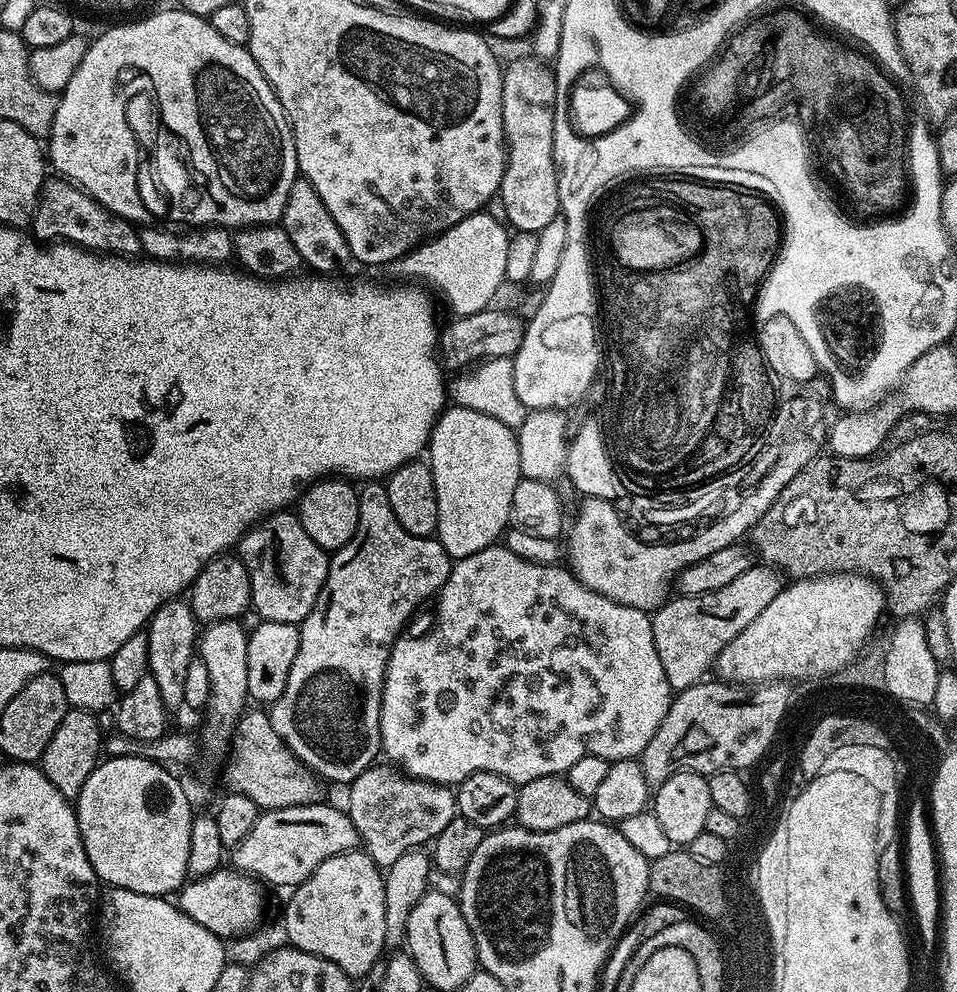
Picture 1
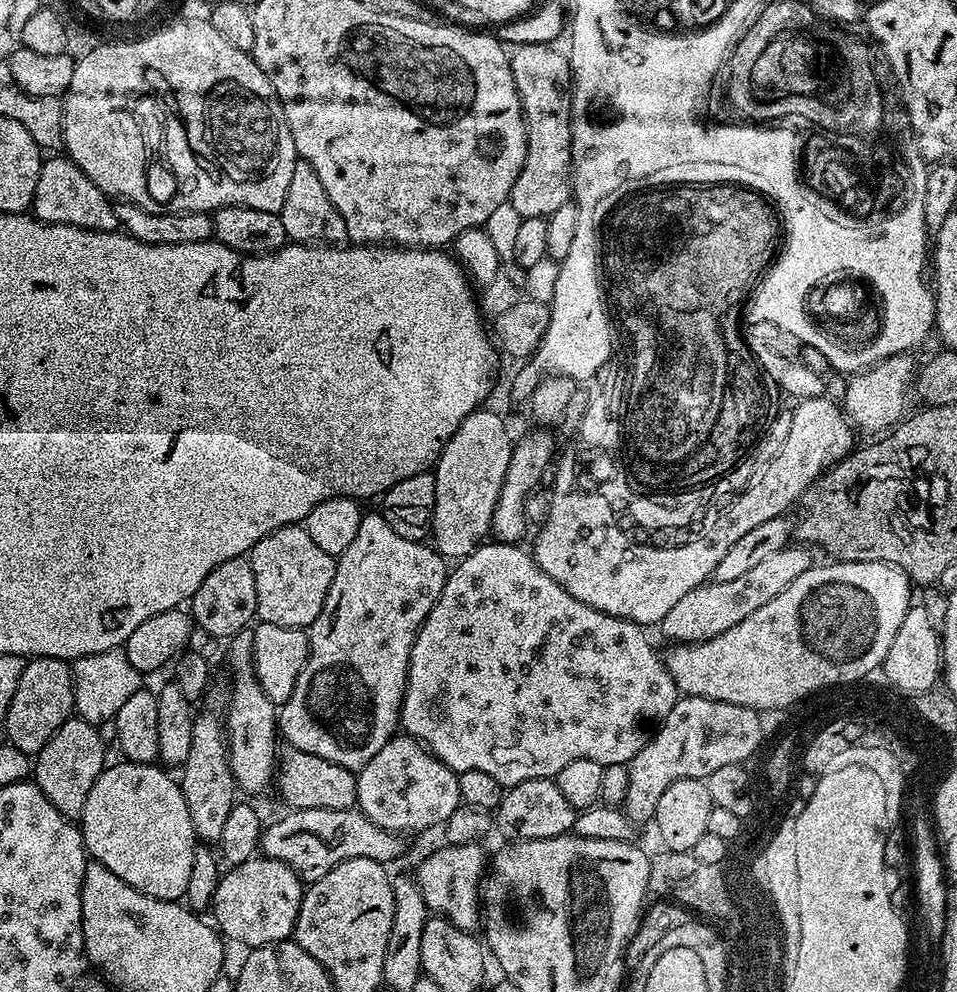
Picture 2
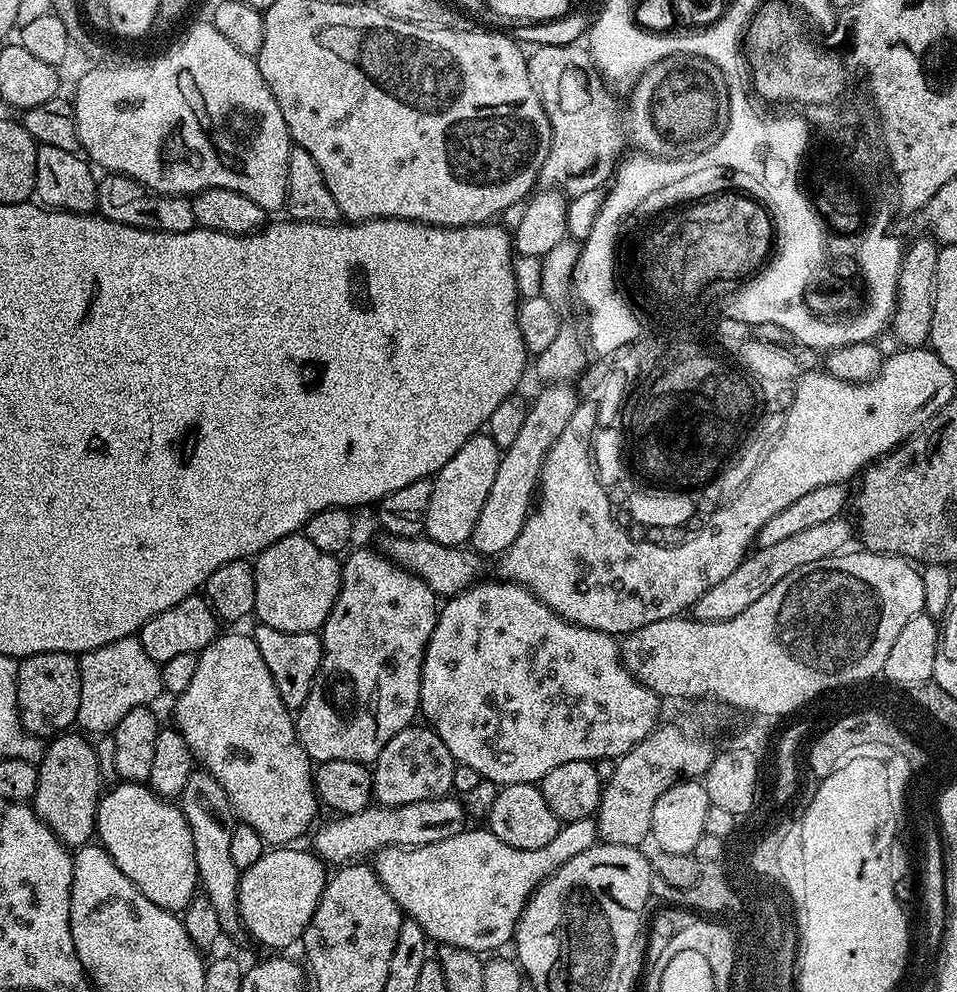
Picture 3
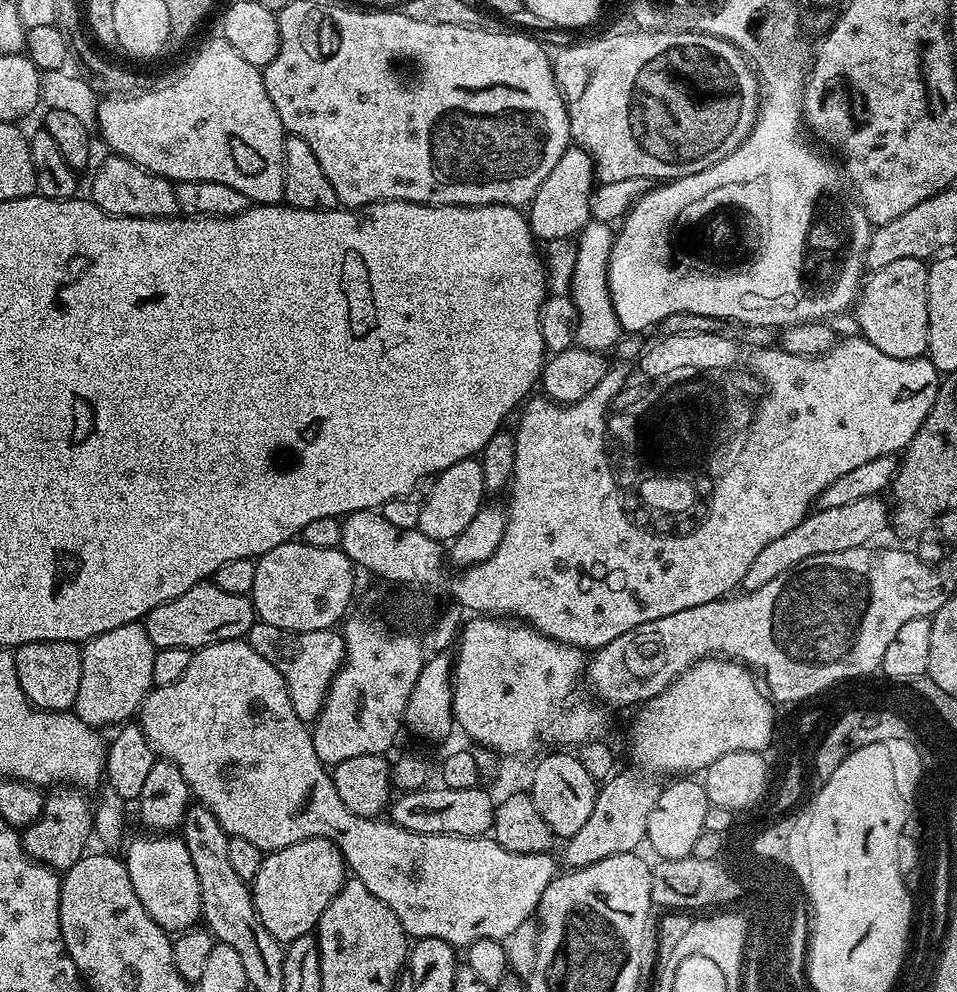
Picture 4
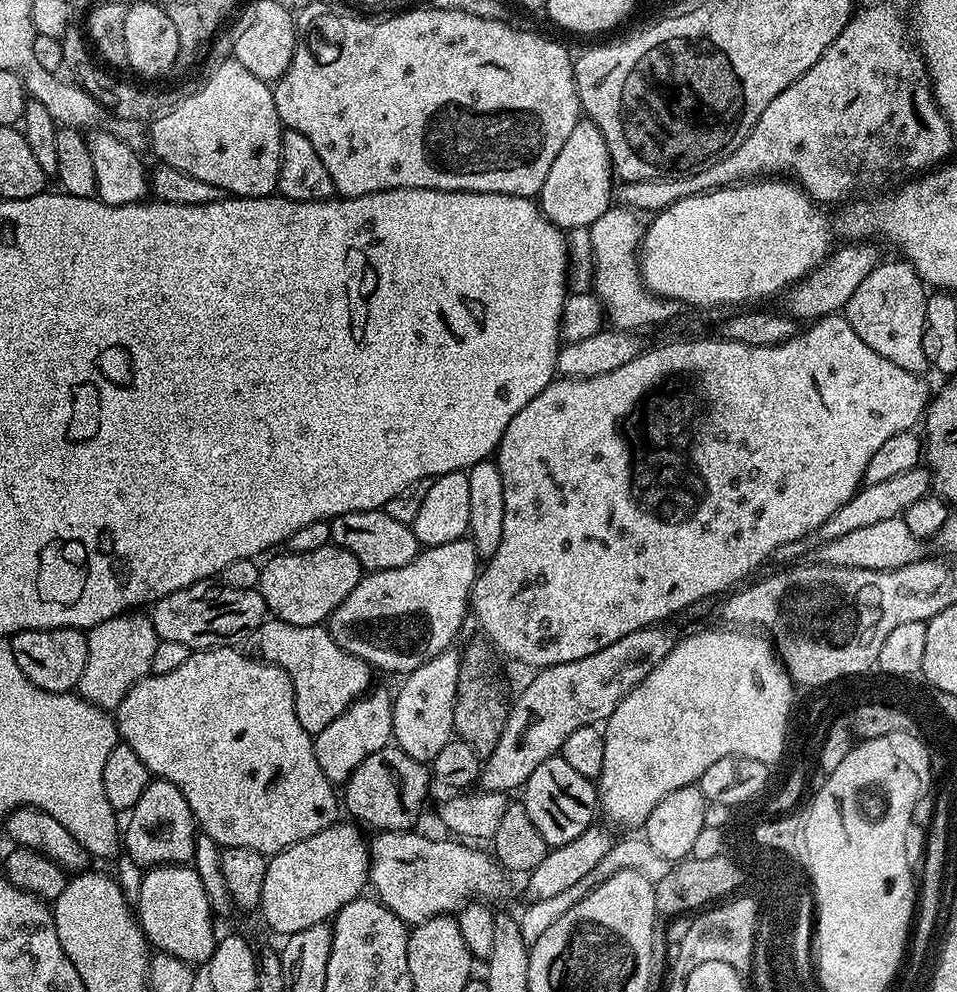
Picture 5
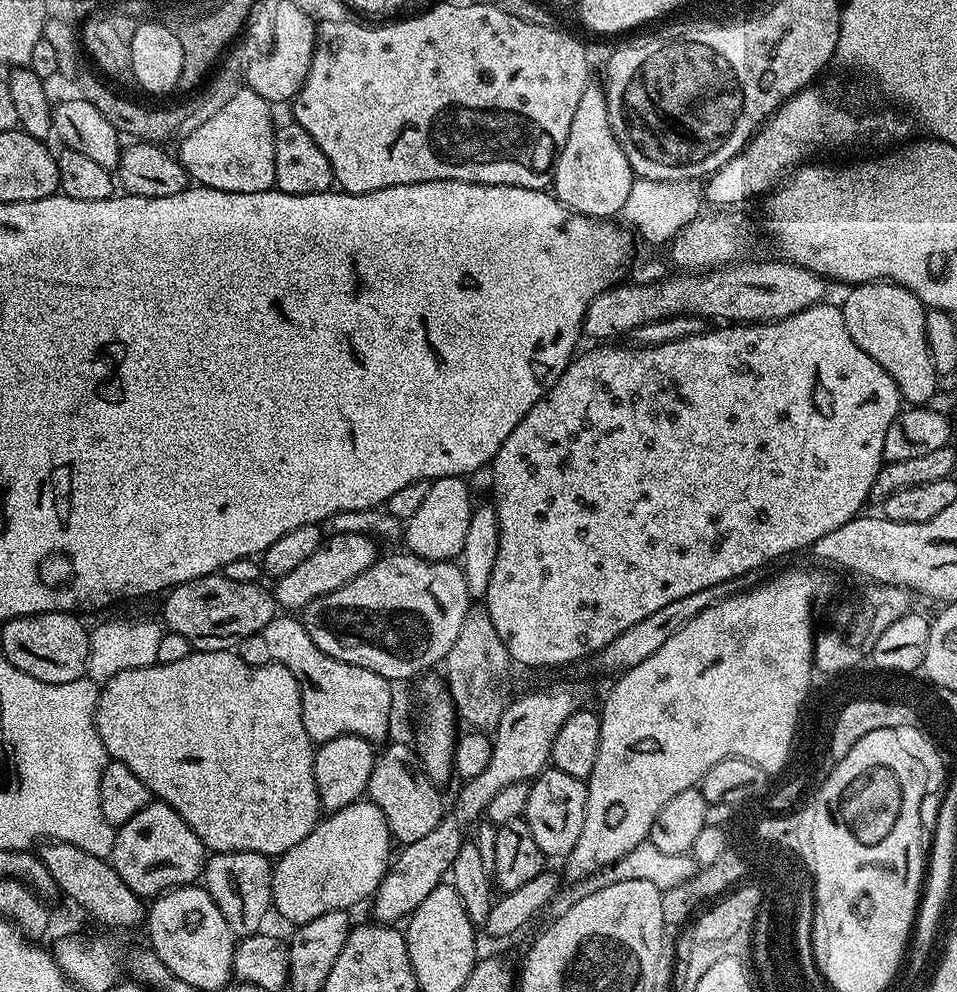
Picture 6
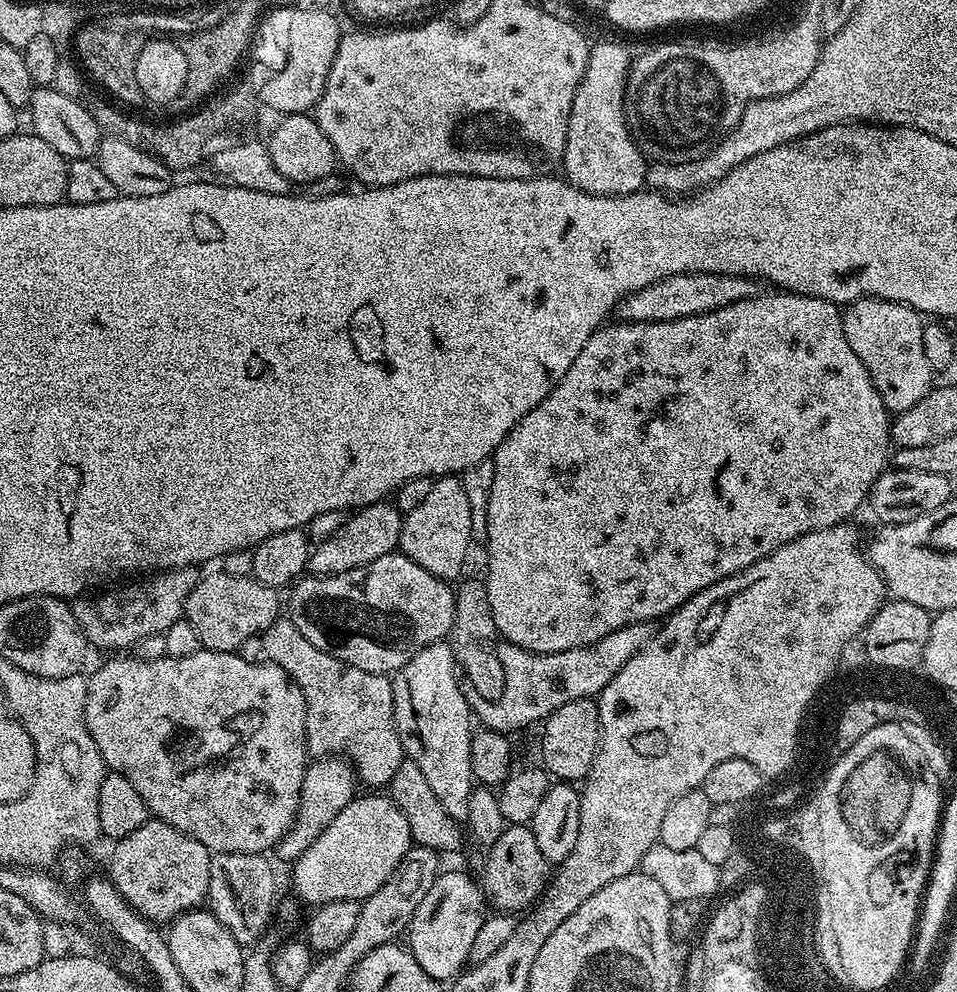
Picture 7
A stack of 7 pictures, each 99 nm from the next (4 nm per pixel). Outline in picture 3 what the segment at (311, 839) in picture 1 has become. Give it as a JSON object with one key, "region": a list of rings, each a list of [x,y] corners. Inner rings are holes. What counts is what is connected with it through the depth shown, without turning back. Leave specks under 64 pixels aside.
{"region":[[[451,795],[439,796],[433,800],[410,802],[397,808],[369,806],[358,810],[358,814],[337,815],[332,818],[336,820],[328,820],[324,825],[321,823],[311,833],[311,851],[315,852],[325,865],[343,866],[361,858],[371,857],[382,848],[417,848],[430,842],[442,842],[465,831],[466,828],[464,805],[459,799],[452,799]]]}

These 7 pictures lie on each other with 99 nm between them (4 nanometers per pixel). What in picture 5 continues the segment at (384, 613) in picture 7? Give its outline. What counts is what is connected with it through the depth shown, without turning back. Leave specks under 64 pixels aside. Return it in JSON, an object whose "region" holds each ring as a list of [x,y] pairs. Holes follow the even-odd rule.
{"region":[[[465,538],[454,542],[446,542],[442,546],[425,547],[413,560],[406,562],[406,566],[398,566],[394,570],[369,571],[367,574],[361,575],[358,586],[354,586],[354,590],[350,590],[350,594],[346,594],[344,601],[328,617],[326,621],[328,633],[334,638],[334,642],[338,642],[338,646],[342,646],[342,650],[362,658],[367,664],[371,664],[373,669],[380,671],[381,668],[384,672],[400,672],[400,674],[407,674],[417,670],[423,663],[430,662],[436,655],[442,654],[443,651],[451,649],[456,644],[454,642],[460,636],[460,627],[463,624],[463,619],[470,612],[472,587],[481,567],[482,559],[478,550],[475,549],[474,542],[469,538]]]}

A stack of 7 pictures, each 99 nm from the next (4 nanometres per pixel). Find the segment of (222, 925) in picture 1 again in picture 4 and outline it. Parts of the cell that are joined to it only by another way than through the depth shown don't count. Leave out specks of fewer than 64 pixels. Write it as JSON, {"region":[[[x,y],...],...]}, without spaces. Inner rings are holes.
{"region":[[[321,836],[310,838],[302,842],[294,842],[294,846],[279,848],[277,852],[265,855],[258,874],[250,881],[252,901],[258,910],[258,918],[262,918],[262,926],[266,926],[266,930],[270,930],[270,934],[274,934],[276,940],[287,946],[290,941],[309,935],[315,929],[322,910],[326,910],[326,906],[330,906],[332,899],[340,893],[345,879],[344,855],[336,849],[335,844]]]}

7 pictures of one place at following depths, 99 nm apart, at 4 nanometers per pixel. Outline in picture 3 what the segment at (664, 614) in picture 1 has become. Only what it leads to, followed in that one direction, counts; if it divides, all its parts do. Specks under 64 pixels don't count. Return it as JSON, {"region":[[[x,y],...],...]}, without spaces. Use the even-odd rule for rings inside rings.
{"region":[[[837,518],[822,522],[818,526],[810,526],[790,538],[782,538],[782,542],[777,542],[774,546],[756,548],[744,557],[734,574],[722,578],[718,586],[710,586],[710,590],[706,590],[706,594],[702,594],[702,598],[692,604],[691,615],[706,622],[722,622],[734,618],[734,614],[742,614],[746,606],[758,602],[758,598],[762,598],[762,594],[766,594],[766,590],[770,590],[774,582],[782,582],[782,578],[798,570],[798,566],[806,566],[809,562],[822,562],[822,558],[845,551],[851,545],[848,544],[851,540],[854,540],[854,532],[850,524],[847,524],[844,518]]]}

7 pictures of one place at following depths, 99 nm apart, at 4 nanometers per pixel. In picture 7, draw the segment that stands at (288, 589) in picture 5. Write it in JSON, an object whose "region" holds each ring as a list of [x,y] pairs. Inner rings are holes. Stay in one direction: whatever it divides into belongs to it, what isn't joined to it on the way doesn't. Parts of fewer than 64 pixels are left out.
{"region":[[[381,502],[355,509],[345,519],[343,526],[334,530],[334,534],[330,534],[330,538],[315,545],[312,555],[308,558],[307,571],[313,576],[333,576],[346,570],[364,568],[374,562],[374,558],[382,558],[397,551],[403,525],[404,516],[396,509],[395,503]]]}

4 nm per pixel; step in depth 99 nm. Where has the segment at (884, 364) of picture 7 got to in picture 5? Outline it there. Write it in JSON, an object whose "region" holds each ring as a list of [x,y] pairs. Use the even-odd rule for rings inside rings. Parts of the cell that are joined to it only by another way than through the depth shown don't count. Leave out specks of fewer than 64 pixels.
{"region":[[[885,259],[874,270],[870,270],[866,278],[862,278],[862,283],[858,285],[858,290],[854,290],[848,303],[846,319],[854,334],[858,334],[858,338],[862,338],[862,342],[866,342],[874,354],[890,358],[890,362],[894,362],[894,366],[902,366],[902,370],[924,374],[930,368],[922,350],[926,288],[907,260],[895,259]]]}

